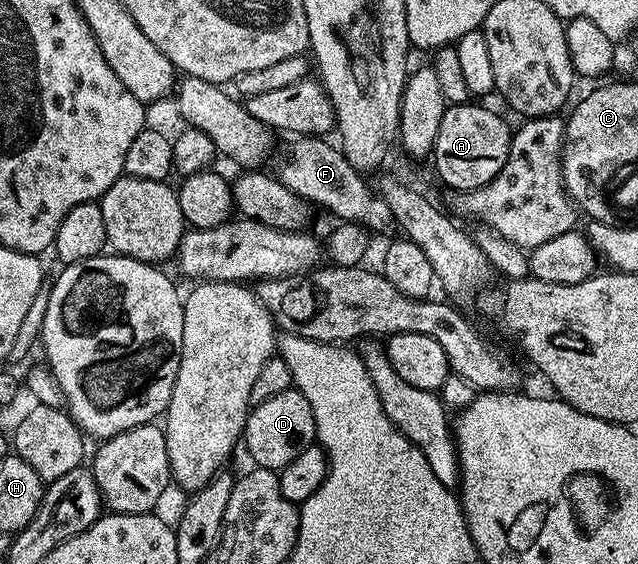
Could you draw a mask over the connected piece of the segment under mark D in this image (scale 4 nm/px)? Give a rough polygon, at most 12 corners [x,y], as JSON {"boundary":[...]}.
{"boundary":[[293,386],[246,413],[244,448],[281,470],[315,440]]}

